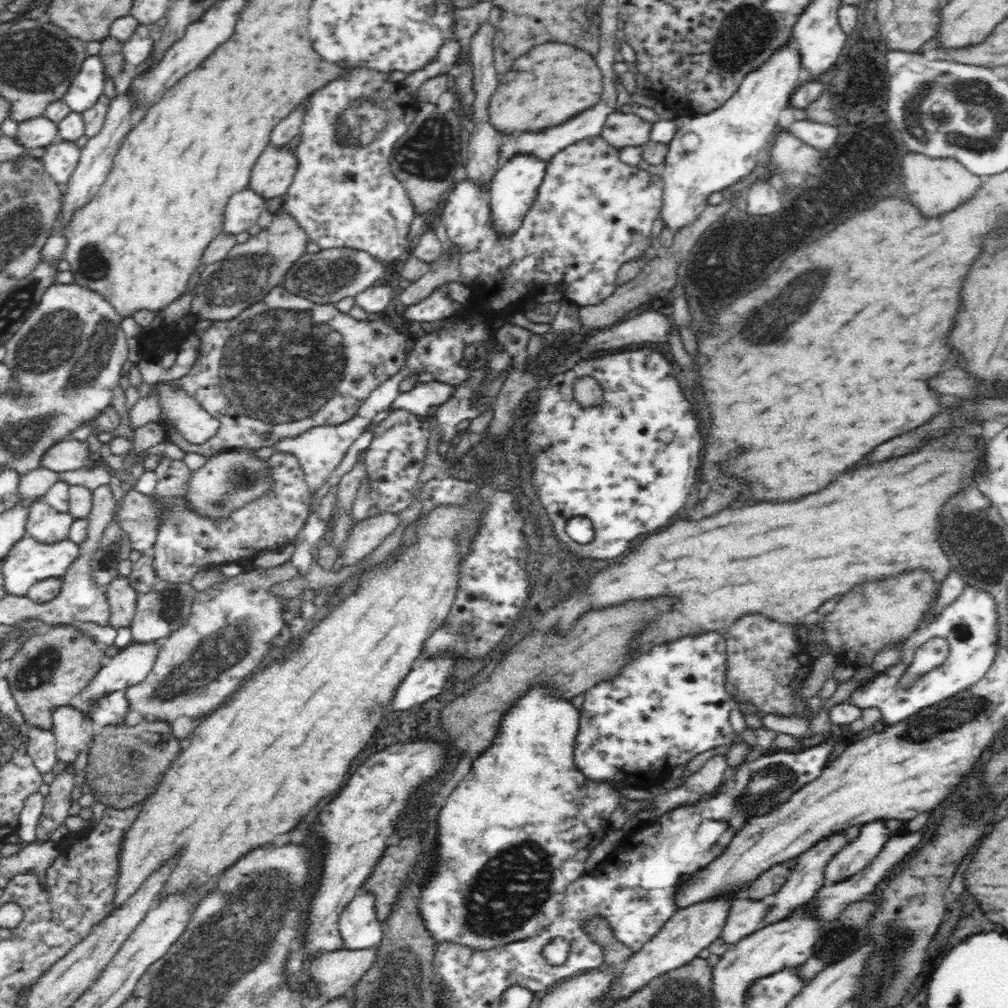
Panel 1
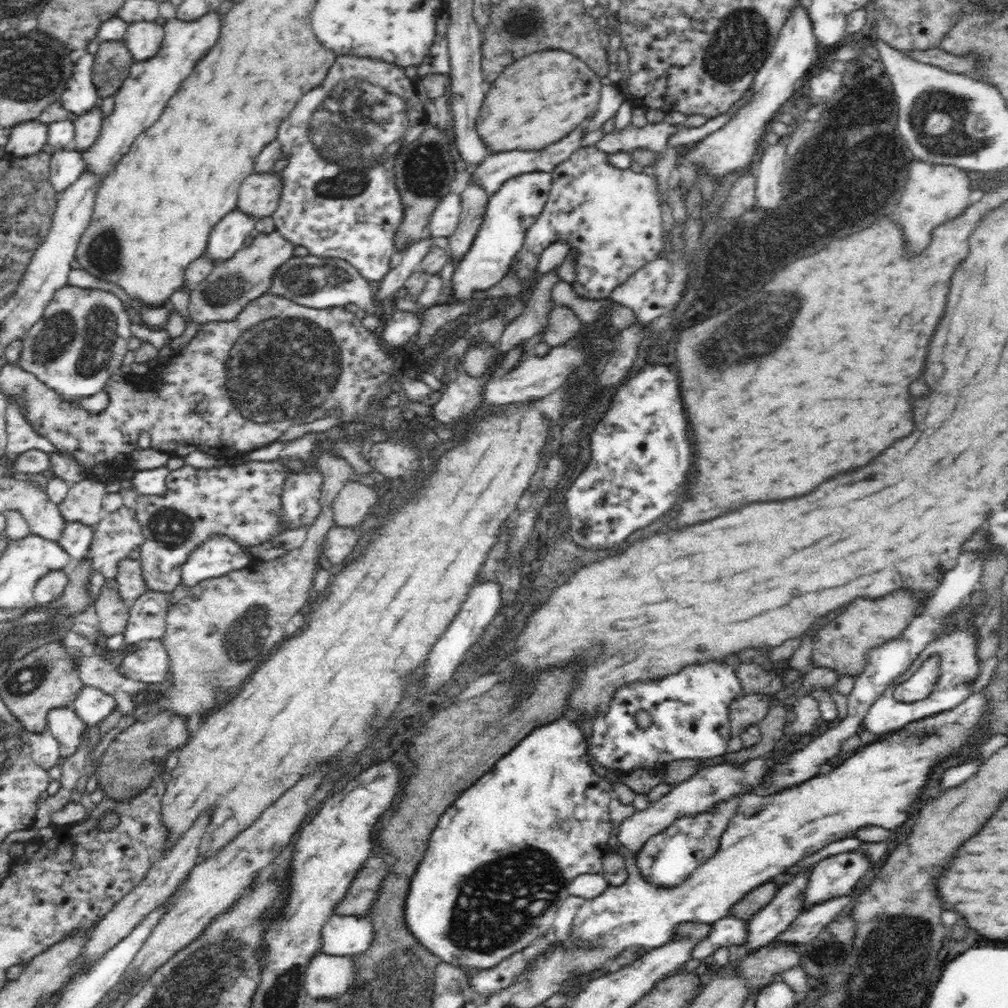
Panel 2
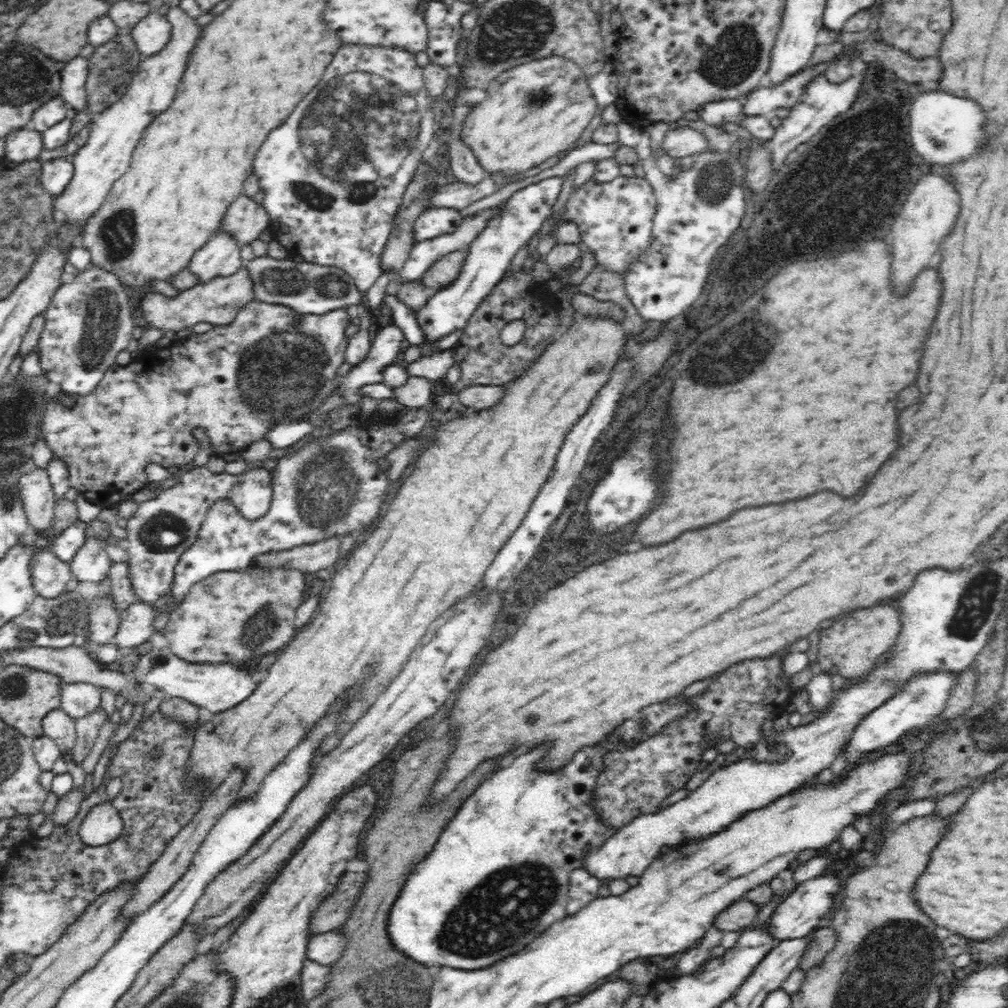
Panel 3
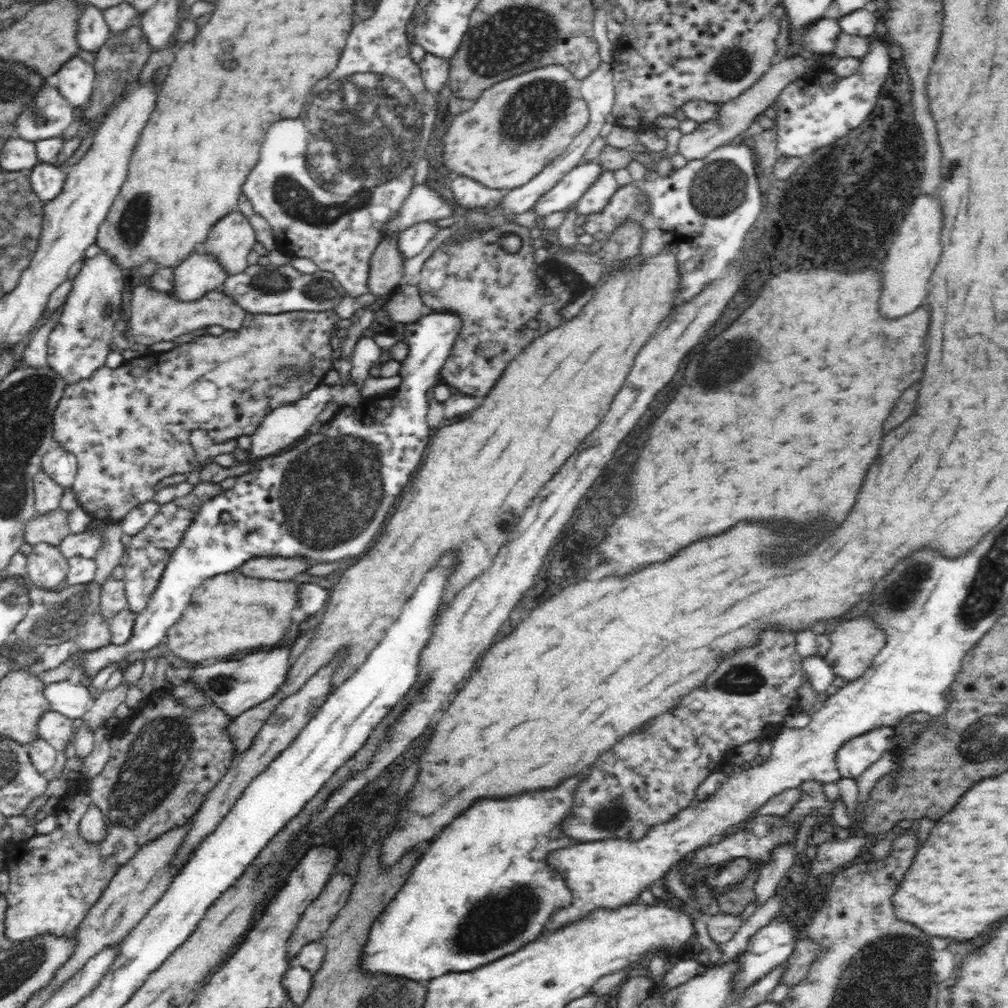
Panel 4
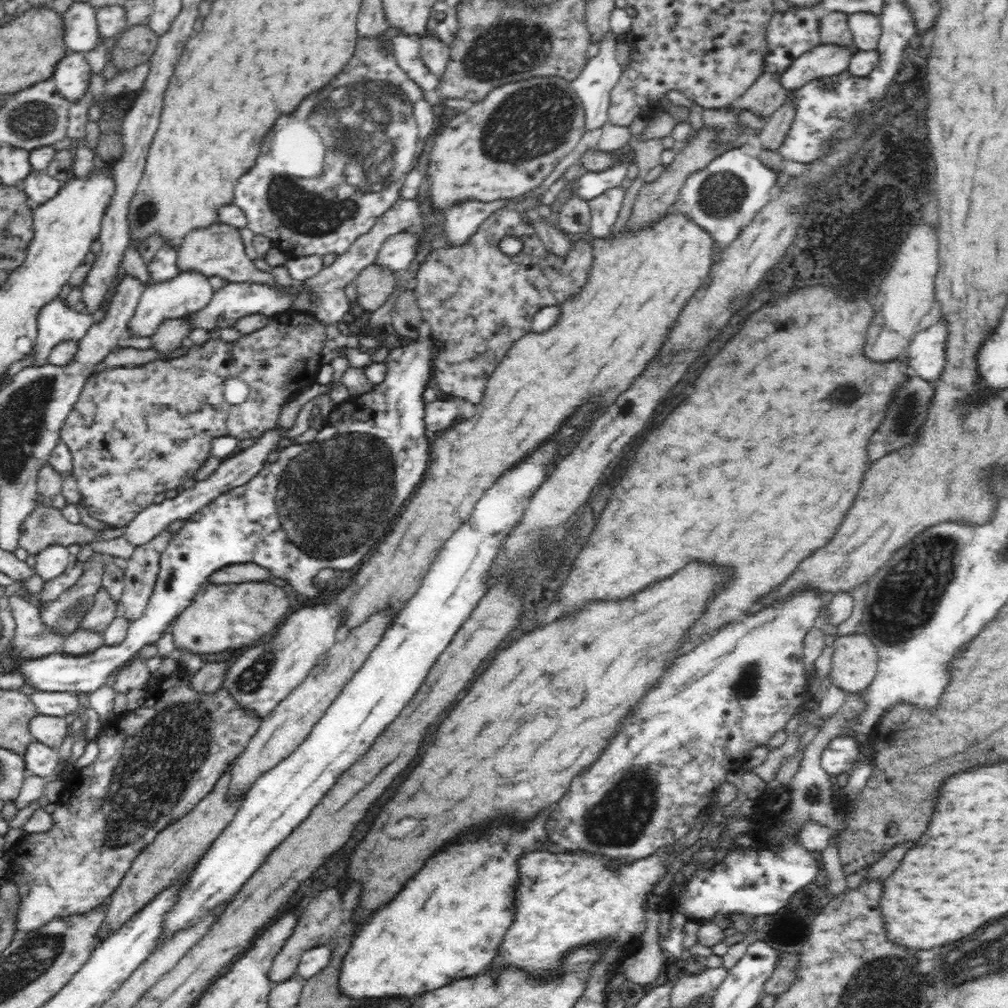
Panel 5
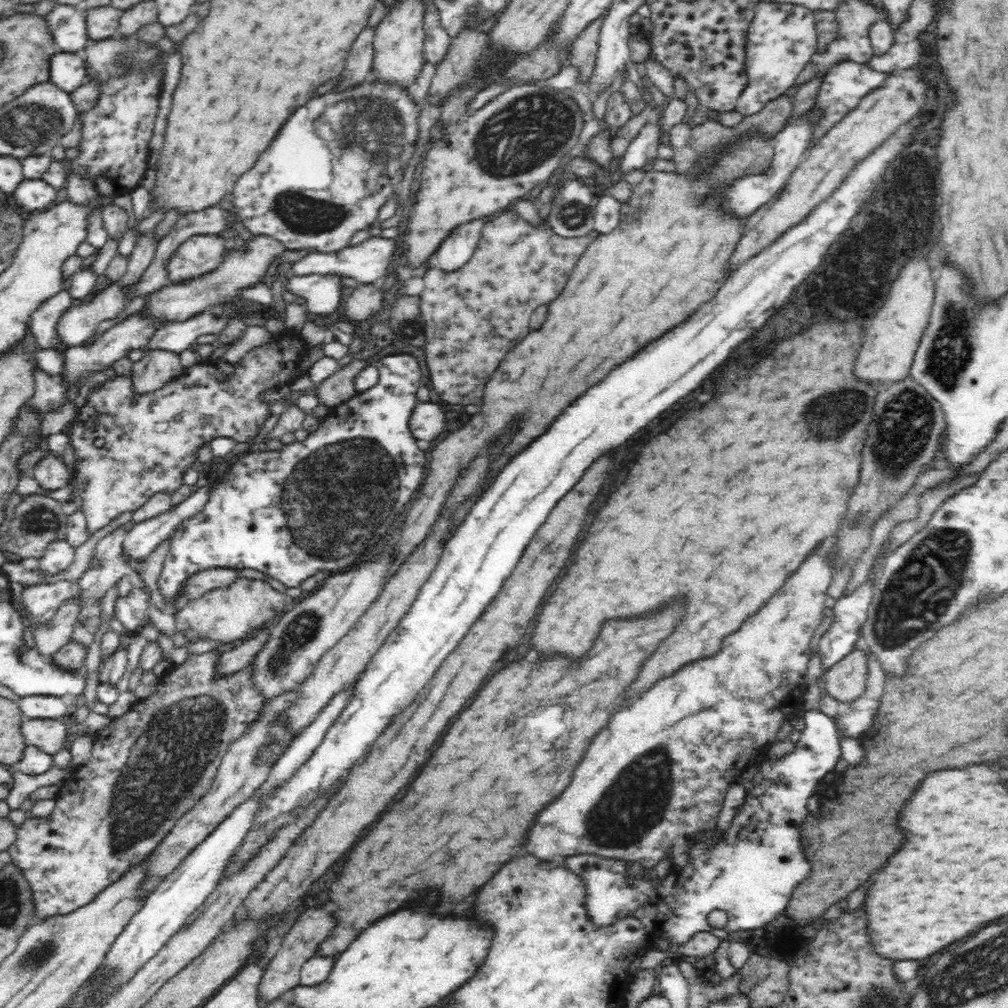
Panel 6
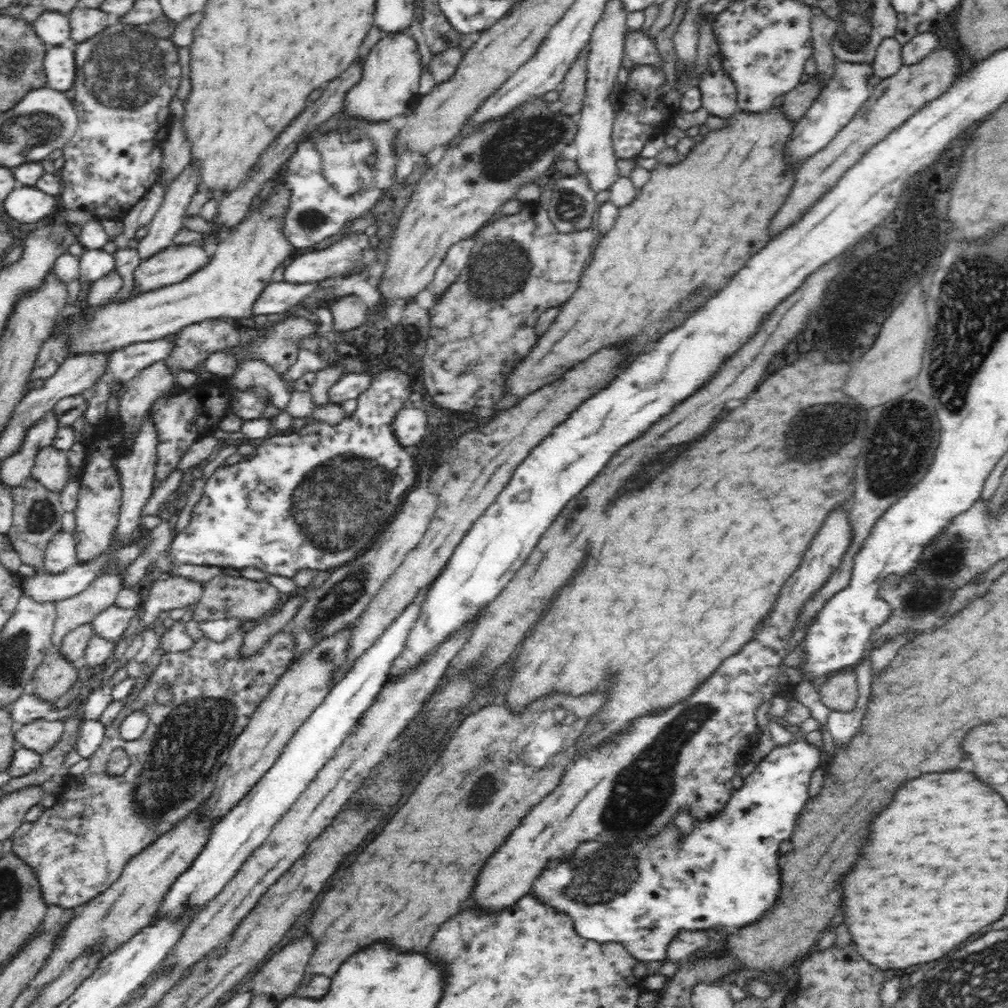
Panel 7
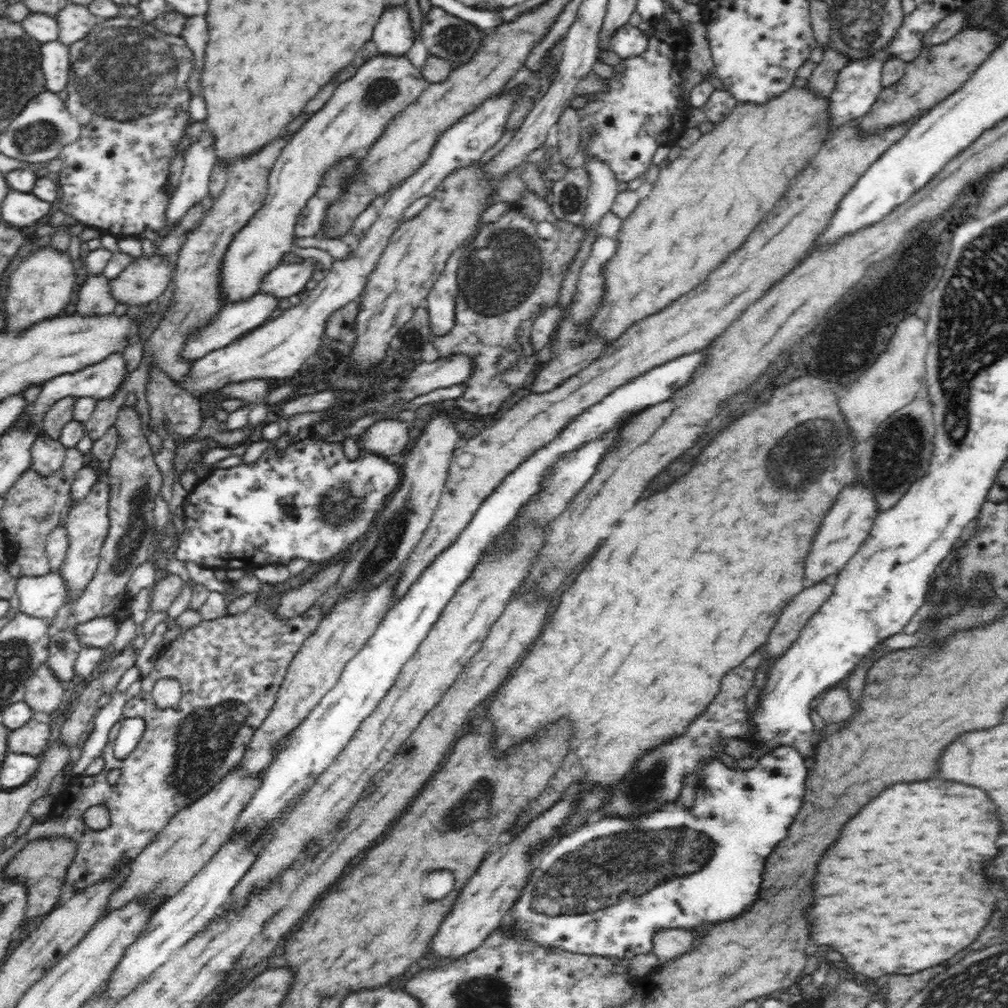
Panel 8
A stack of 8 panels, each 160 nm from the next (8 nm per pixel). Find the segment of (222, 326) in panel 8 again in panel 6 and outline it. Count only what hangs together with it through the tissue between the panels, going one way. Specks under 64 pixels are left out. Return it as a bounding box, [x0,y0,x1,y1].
[283,274,342,317]

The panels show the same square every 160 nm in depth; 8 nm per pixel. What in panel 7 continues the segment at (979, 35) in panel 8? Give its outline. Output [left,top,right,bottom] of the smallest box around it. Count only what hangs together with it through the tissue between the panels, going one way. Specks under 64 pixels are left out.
[768,46,960,236]

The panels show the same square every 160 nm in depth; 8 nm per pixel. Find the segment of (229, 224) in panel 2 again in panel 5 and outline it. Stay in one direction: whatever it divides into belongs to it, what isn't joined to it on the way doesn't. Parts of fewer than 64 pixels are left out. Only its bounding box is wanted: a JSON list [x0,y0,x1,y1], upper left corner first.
[126,271,216,337]

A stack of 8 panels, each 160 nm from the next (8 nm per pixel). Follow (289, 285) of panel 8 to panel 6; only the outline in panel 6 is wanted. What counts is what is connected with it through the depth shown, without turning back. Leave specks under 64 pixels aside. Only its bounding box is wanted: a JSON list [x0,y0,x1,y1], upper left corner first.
[291,236,396,283]

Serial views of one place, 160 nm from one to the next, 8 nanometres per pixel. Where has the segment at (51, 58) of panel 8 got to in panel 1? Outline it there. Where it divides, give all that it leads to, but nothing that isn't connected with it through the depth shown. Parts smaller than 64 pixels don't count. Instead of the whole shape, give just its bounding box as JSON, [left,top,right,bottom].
[63,54,107,113]

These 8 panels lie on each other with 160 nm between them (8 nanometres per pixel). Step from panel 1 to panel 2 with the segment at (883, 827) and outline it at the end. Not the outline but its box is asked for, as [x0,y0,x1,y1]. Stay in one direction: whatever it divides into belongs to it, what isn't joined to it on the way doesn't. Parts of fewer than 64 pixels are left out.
[805,850,870,908]

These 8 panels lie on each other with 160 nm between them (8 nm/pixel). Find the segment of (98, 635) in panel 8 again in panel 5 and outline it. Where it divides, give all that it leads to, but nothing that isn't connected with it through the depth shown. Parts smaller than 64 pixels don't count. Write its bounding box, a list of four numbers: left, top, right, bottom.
[121,530,171,622]

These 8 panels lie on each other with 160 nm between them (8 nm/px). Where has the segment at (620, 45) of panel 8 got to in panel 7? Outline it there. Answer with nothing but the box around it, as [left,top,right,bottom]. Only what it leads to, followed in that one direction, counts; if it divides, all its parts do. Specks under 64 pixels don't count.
[623,29,660,68]

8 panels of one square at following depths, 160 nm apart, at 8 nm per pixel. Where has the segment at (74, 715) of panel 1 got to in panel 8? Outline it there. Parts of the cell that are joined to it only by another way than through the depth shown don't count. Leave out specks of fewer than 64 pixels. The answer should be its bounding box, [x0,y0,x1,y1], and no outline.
[8,719,50,757]

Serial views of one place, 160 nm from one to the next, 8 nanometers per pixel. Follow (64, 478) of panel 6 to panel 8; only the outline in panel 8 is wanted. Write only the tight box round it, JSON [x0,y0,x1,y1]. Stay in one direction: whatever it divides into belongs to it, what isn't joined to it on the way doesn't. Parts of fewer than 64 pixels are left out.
[30,432,66,477]

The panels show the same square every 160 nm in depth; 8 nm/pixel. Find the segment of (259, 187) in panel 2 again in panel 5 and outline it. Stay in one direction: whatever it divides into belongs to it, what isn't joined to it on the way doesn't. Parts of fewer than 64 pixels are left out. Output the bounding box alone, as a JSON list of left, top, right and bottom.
[176,223,279,289]

